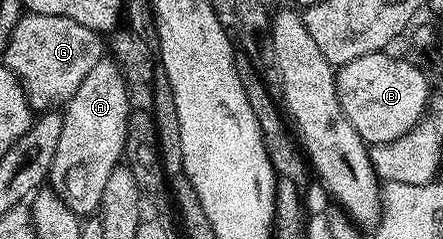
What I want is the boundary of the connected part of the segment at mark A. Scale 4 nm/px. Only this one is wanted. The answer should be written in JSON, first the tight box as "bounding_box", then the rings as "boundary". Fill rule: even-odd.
{"bounding_box":[50,58,129,218],"boundary":[[[111,58],[94,62],[90,74],[82,78],[82,86],[63,105],[64,121],[53,156],[50,188],[74,215],[88,218],[99,209],[106,178],[124,155],[129,111],[126,82]]]}

